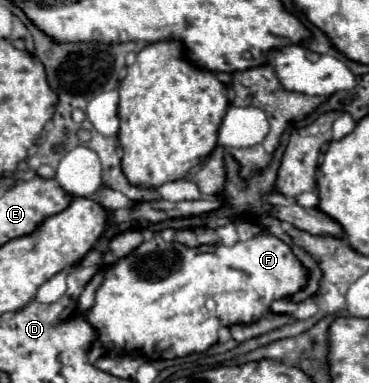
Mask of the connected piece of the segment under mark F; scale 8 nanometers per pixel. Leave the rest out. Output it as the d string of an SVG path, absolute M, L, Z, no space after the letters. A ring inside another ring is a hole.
M260 233L254 235L252 239L244 241L244 243L236 243L234 247L226 247L226 245L202 245L196 249L188 249L182 243L164 243L160 237L152 237L148 241L144 241L138 249L134 249L134 253L130 253L128 257L118 259L114 265L110 265L104 273L104 283L100 285L98 293L96 293L96 303L94 307L86 313L86 319L98 329L98 339L104 347L108 349L122 349L122 351L132 351L132 353L144 353L152 359L174 359L174 357L184 357L190 353L200 353L206 351L212 343L218 341L218 329L220 327L228 327L234 323L252 323L256 319L260 319L262 315L266 315L270 311L270 303L276 299L284 299L290 297L292 293L304 289L306 285L306 271L302 267L302 263L292 255L290 247L286 243L282 243L280 239L268 235L268 233Z

